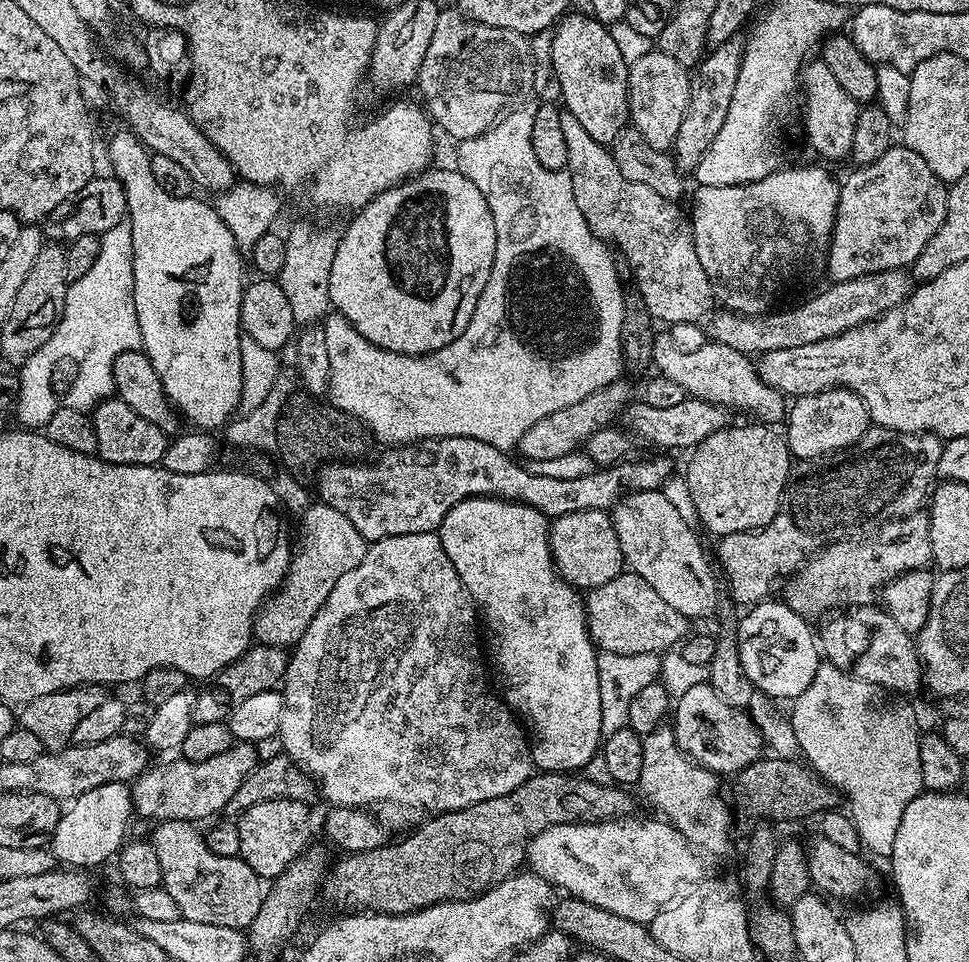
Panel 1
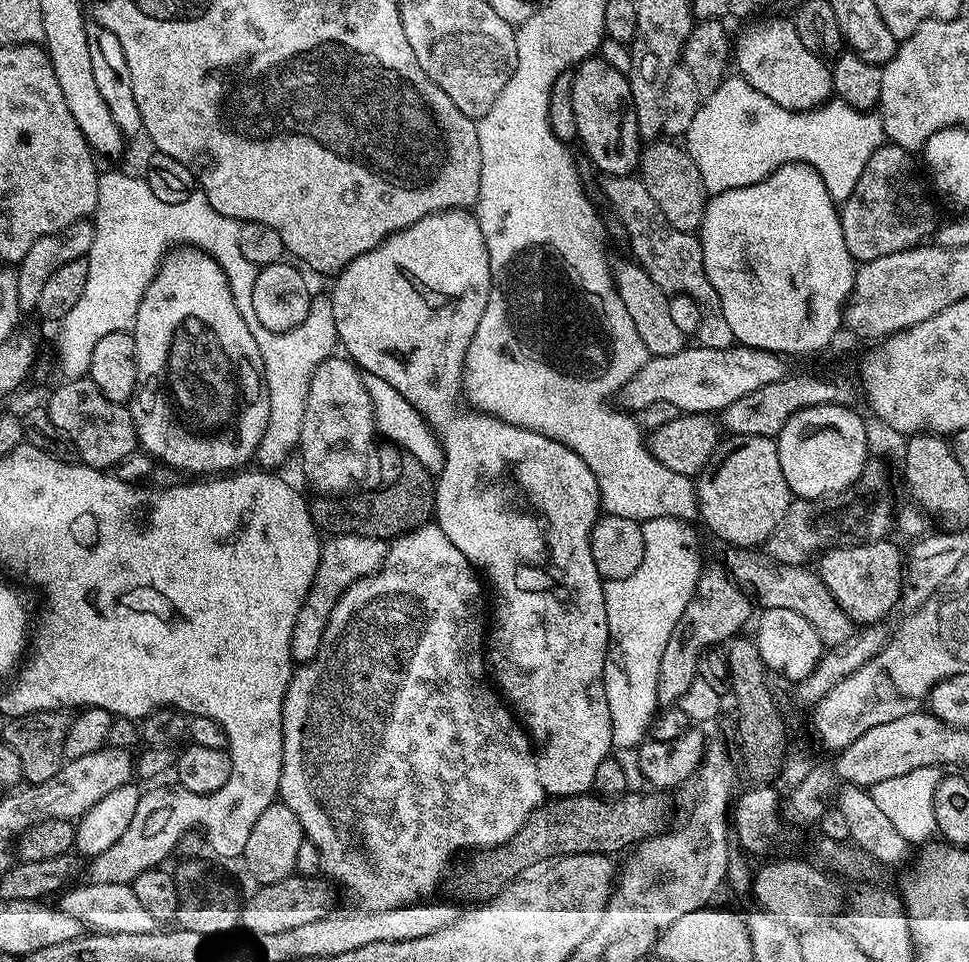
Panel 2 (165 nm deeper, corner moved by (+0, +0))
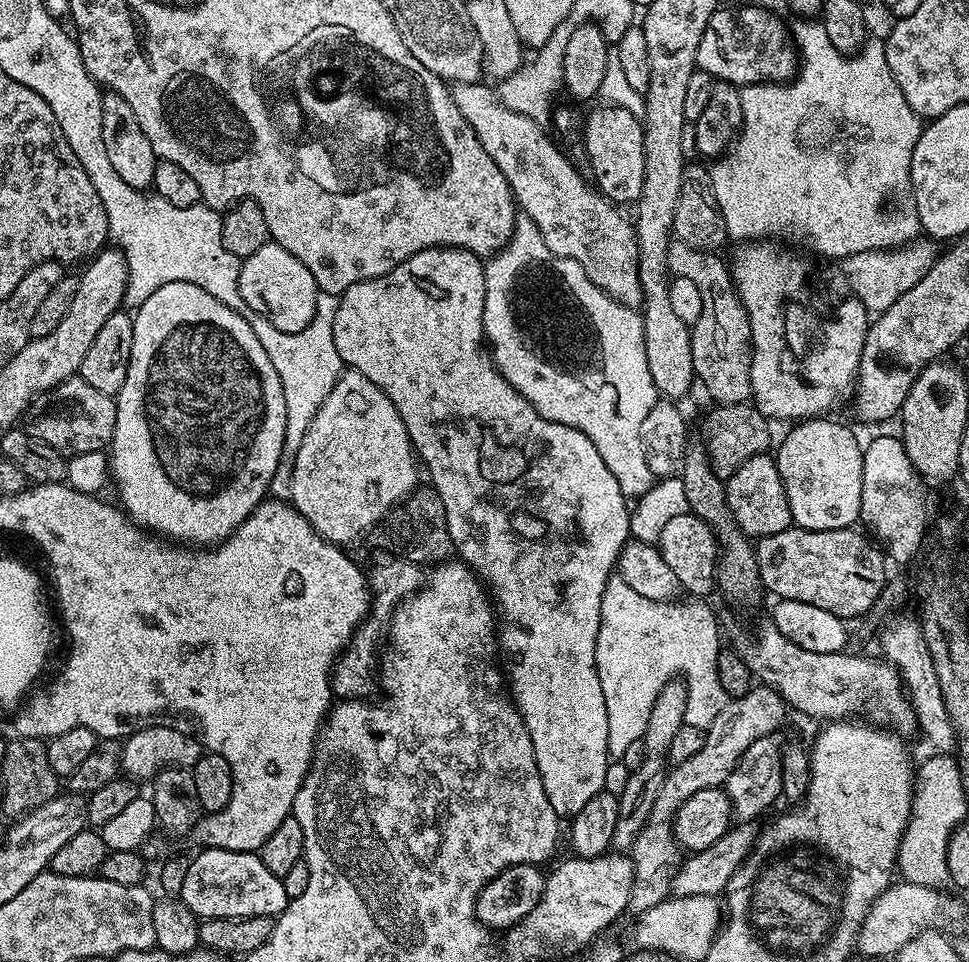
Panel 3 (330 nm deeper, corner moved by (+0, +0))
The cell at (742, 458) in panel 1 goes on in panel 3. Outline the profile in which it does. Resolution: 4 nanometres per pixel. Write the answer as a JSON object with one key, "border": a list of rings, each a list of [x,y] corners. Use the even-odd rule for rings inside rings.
{"border":[[[756,455],[742,462],[742,466],[738,466],[738,470],[727,477],[724,488],[730,514],[747,537],[769,536],[793,527],[790,506],[786,502],[786,490],[771,455]]]}

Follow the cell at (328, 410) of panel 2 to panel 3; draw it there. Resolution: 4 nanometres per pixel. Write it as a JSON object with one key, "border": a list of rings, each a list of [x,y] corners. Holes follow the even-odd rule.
{"border":[[[348,370],[341,375],[334,390],[330,390],[318,414],[314,414],[314,422],[310,422],[310,430],[306,430],[302,446],[298,446],[290,503],[322,539],[337,546],[348,546],[367,528],[375,529],[401,500],[412,493],[418,484],[416,468],[418,457],[398,410],[394,410],[394,402],[390,402],[370,378]]]}

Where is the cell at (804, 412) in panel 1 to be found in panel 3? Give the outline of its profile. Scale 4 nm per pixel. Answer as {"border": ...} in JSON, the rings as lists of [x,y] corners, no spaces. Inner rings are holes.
{"border":[[[813,418],[802,420],[791,425],[792,428],[784,436],[784,441],[780,444],[780,449],[774,452],[774,459],[778,466],[778,474],[782,478],[782,486],[786,490],[786,502],[790,506],[790,514],[795,527],[805,528],[806,530],[838,530],[839,528],[853,527],[859,521],[860,507],[862,506],[862,458],[864,450],[861,441],[856,441],[856,436],[844,424],[832,420],[836,418]]]}

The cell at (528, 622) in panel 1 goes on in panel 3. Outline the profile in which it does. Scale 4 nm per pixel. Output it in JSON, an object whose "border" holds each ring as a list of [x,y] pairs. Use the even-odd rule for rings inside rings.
{"border":[[[427,248],[406,258],[406,262],[394,266],[394,270],[378,278],[358,282],[340,293],[332,327],[334,346],[338,346],[338,354],[344,365],[370,378],[370,382],[374,382],[374,386],[378,386],[378,390],[382,390],[382,394],[394,402],[394,410],[398,410],[410,434],[419,463],[428,467],[431,487],[442,498],[442,506],[446,506],[446,526],[450,530],[455,555],[487,585],[498,609],[499,619],[508,623],[501,623],[498,628],[498,648],[503,656],[502,672],[506,677],[506,688],[512,703],[520,711],[520,717],[524,719],[530,742],[534,742],[534,758],[538,762],[538,774],[542,778],[546,798],[550,798],[550,806],[554,806],[557,816],[571,818],[578,814],[578,810],[582,810],[582,806],[586,806],[586,802],[590,802],[590,798],[594,798],[594,794],[605,791],[607,784],[604,783],[608,780],[610,757],[606,738],[606,700],[602,698],[602,682],[598,682],[594,646],[598,642],[602,594],[606,590],[606,582],[613,576],[616,559],[630,539],[630,504],[618,486],[618,478],[614,478],[606,462],[602,462],[598,446],[594,446],[594,442],[590,442],[582,430],[542,418],[542,414],[538,414],[538,410],[534,410],[534,406],[530,406],[530,402],[526,402],[526,398],[522,398],[522,394],[518,394],[518,390],[514,390],[514,386],[502,378],[484,338],[485,298],[486,282],[481,257],[461,248]]]}

